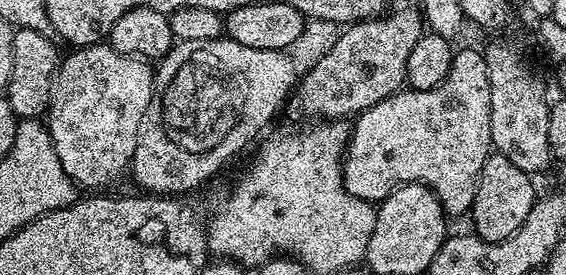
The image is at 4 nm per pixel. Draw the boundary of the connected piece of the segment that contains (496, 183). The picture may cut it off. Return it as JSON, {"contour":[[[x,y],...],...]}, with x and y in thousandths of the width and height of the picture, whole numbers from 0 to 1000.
{"contour":[[[864,553],[859,593],[852,593],[852,622],[845,636],[845,665],[837,695],[837,731],[830,764],[839,858],[855,876],[885,876],[908,855],[929,811],[929,782],[936,782],[936,753],[943,753],[951,691],[940,676],[942,647],[924,629],[901,578],[880,553]]]}

